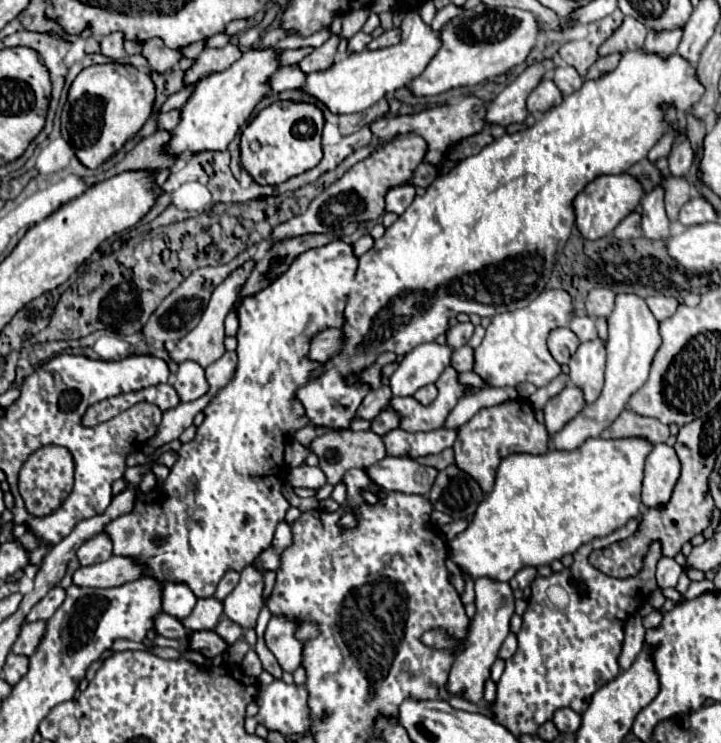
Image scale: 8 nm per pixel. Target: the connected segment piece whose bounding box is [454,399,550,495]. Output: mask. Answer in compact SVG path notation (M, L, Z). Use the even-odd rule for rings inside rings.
M526 399L506 401L496 407L480 409L464 427L458 429L458 437L454 443L456 453L456 465L472 475L480 489L488 495L494 487L494 477L500 461L512 453L532 453L542 455L548 451L548 433L542 423L536 421L534 411Z

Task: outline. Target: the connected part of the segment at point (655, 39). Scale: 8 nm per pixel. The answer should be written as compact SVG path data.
M682 29L662 31L662 33L650 31L650 33L648 33L648 37L646 37L646 41L644 41L642 51L656 53L656 55L660 55L662 59L668 59L668 55L672 55L672 53L676 51L680 37L682 37Z

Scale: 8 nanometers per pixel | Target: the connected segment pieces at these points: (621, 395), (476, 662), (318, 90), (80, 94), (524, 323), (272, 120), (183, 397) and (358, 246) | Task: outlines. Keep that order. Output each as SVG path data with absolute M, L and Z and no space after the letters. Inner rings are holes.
M618 295L616 297L616 307L612 315L608 317L608 365L606 365L606 381L600 397L586 405L580 415L576 415L562 431L558 431L552 437L554 449L564 449L572 451L578 449L586 439L590 437L600 437L600 433L612 425L612 421L620 415L620 411L626 407L628 399L632 393L636 393L648 379L648 371L654 359L654 353L658 351L662 339L658 333L658 321L654 319L652 311L644 303L642 297L638 295Z
M478 579L474 589L476 589L476 617L470 623L466 649L452 665L448 691L452 695L464 697L466 701L478 703L484 695L484 683L490 677L490 667L498 657L500 645L510 633L510 617L514 615L514 591L508 583L498 583L492 579Z
M416 11L406 13L402 19L402 41L396 47L378 49L378 51L360 51L350 53L344 59L334 61L328 71L316 71L308 73L304 85L300 91L308 93L310 97L318 99L322 105L330 109L334 115L342 113L358 113L380 101L386 93L396 91L404 85L408 85L414 77L418 77L424 67L430 63L430 59L440 49L440 33L432 31Z
M120 63L90 65L76 75L68 89L68 101L62 109L62 129L78 161L88 169L96 169L136 135L150 117L152 105L154 83L150 75Z
M548 289L526 307L492 317L482 343L474 351L474 373L490 387L518 385L524 381L534 383L536 387L548 385L560 375L560 365L546 349L548 333L556 327L564 327L572 315L574 309L570 295L560 289Z
M278 101L272 103L270 107L262 109L242 131L240 137L240 159L242 159L242 167L252 175L252 179L258 185L280 185L284 181L288 181L290 177L296 177L308 169L314 169L320 159L322 159L322 147L320 147L320 135L322 135L322 127L324 127L324 117L322 111L312 105L312 103L292 103L292 101ZM258 139L262 143L262 149L258 153L250 151L250 141Z
M192 361L180 363L178 373L174 377L174 389L176 389L182 403L198 399L200 395L204 395L208 391L204 369Z
M362 235L358 241L354 241L354 243L352 243L354 255L356 255L356 257L364 255L368 249L372 249L372 245L374 245L374 239L372 239L370 235Z

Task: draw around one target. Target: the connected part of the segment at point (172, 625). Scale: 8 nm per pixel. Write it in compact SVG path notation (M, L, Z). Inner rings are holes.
M160 613L160 615L156 615L156 619L152 619L154 621L154 631L158 633L158 635L162 635L162 637L170 637L170 639L178 639L178 641L184 641L186 637L188 637L188 629L176 619L176 617L172 617L172 615L168 615L168 613Z

